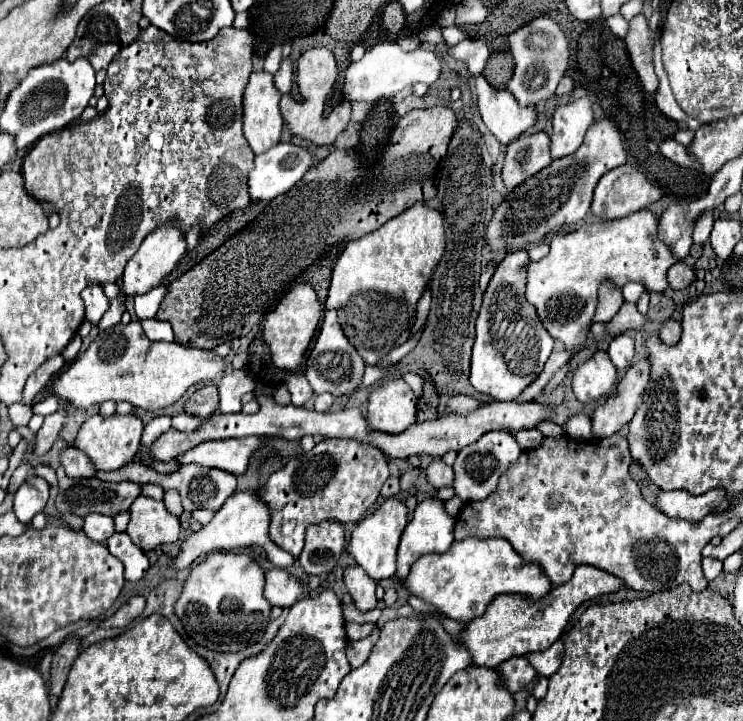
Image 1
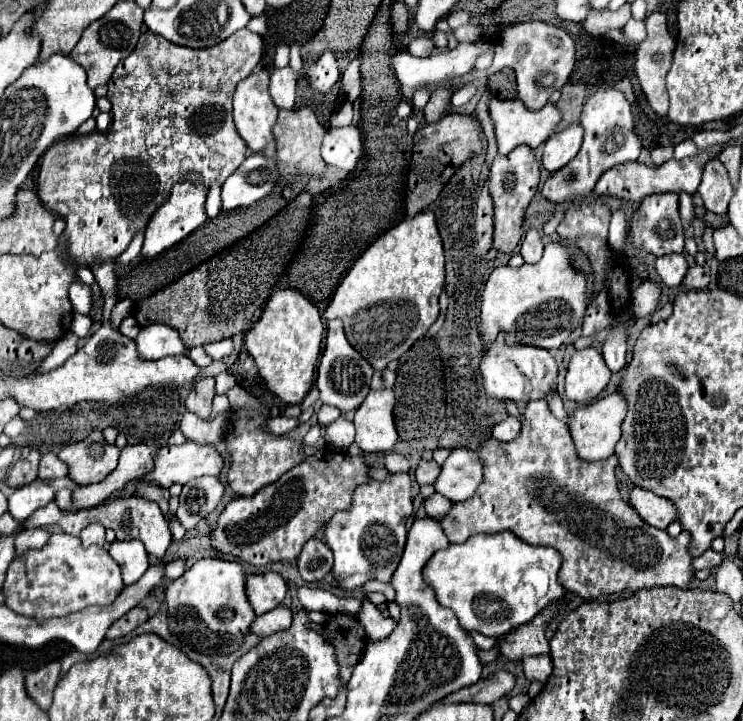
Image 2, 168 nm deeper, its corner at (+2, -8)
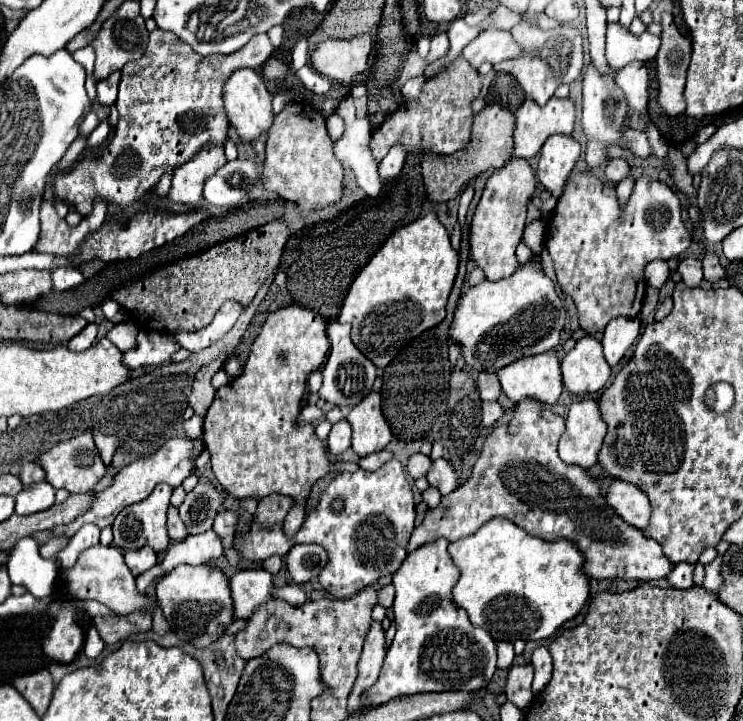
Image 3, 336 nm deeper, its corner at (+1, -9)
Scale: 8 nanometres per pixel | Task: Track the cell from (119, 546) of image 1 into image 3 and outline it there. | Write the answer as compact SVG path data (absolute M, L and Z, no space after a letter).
M142 547L138 551L126 551L124 559L134 575L142 575L146 569L152 569L158 563L158 553L150 547Z

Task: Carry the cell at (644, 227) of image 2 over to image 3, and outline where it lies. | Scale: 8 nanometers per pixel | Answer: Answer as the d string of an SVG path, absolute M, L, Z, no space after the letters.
M592 171L574 173L566 185L566 193L558 199L558 205L550 215L550 223L546 225L544 245L554 261L558 287L564 295L574 299L580 327L590 335L602 333L614 317L636 317L646 292L644 267L654 259L678 257L692 241L690 231L680 217L680 199L666 183L642 175L636 179L634 187L636 189L632 189L628 203L620 207L614 185L600 181Z

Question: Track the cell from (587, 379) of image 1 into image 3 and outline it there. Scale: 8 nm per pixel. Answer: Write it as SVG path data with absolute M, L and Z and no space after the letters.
M590 335L578 339L574 349L562 357L562 377L566 391L572 395L600 391L610 377L600 341Z

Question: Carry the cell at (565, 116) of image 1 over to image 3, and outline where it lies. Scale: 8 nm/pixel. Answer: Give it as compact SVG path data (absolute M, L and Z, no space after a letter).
M552 135L544 143L536 177L554 197L560 197L564 193L566 179L580 159L580 153L580 143L570 135Z

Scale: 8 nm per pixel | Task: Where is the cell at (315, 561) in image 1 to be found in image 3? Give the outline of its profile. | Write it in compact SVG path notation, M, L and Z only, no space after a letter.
M294 545L286 555L290 579L298 585L318 577L326 565L326 551L320 545Z

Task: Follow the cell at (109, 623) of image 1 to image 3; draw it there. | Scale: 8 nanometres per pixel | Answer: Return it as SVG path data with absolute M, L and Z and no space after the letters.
M132 613L132 617L118 617L118 615L94 617L94 627L98 629L104 643L114 645L114 643L118 643L118 641L122 641L122 639L134 635L134 633L150 631L152 615Z

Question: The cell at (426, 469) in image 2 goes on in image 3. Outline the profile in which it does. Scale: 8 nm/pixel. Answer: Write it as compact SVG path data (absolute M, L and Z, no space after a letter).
M414 453L414 455L408 459L406 469L408 469L408 475L410 475L412 479L424 477L424 475L428 473L428 469L430 469L430 457L426 457L426 455L422 455L422 453Z

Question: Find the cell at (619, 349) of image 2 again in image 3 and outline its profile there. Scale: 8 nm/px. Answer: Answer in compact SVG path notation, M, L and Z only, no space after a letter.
M616 317L612 319L602 337L602 347L604 347L604 357L610 365L618 365L618 361L624 357L626 349L634 343L634 339L640 333L640 321L630 319L630 317Z

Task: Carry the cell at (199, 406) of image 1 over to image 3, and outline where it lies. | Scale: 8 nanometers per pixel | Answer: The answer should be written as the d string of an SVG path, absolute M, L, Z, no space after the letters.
M222 351L214 361L210 361L210 363L204 365L204 367L200 367L198 373L196 373L196 377L194 377L192 393L190 393L190 407L192 407L194 413L200 415L200 417L206 415L206 409L210 407L210 403L212 403L212 399L214 399L214 393L216 393L214 387L210 385L210 379L212 379L212 375L224 365L226 357L228 357L228 353Z

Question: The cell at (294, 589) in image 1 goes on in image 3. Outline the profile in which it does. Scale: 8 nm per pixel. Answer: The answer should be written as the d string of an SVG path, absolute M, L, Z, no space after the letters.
M244 569L230 577L234 619L248 619L250 613L272 597L272 575L266 569Z

